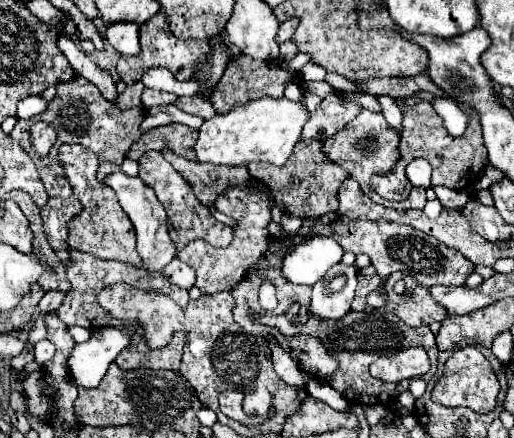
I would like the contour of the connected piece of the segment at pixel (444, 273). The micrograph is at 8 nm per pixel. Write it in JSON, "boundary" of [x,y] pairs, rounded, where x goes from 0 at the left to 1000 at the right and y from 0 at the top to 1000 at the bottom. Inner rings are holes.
{"boundary":[[[658,495],[646,514],[619,514],[607,537],[638,537],[650,541],[669,573],[685,578],[712,578],[724,591],[724,605],[743,637],[743,651],[724,664],[712,678],[712,692],[728,705],[739,705],[751,696],[755,678],[747,669],[747,646],[759,623],[782,619],[786,628],[805,632],[817,651],[840,655],[840,651],[903,651],[911,628],[922,623],[922,600],[907,591],[887,568],[856,555],[852,546],[798,518],[786,509],[759,509],[759,505],[700,505],[700,500],[677,500]]]}

